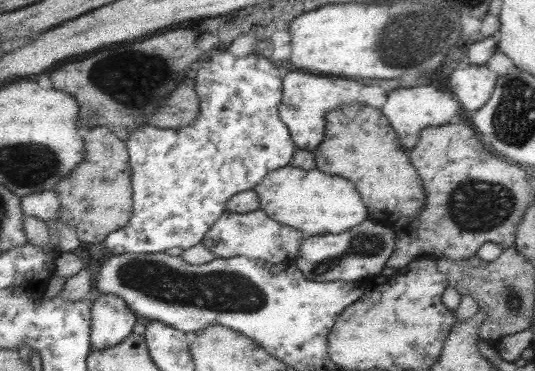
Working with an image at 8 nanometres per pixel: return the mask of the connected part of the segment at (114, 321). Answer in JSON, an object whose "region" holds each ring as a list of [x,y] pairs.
{"region":[[[99,294],[90,303],[90,349],[106,349],[123,342],[135,325],[133,312],[116,295]]]}

